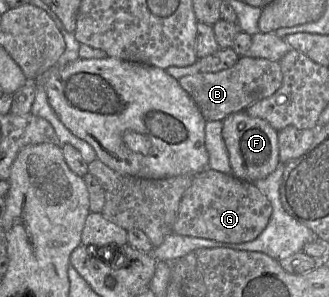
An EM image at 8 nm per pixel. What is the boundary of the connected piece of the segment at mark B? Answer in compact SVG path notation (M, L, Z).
M241 56L230 68L213 72L199 72L178 80L207 121L223 121L228 115L246 110L250 105L273 95L282 85L279 61Z

